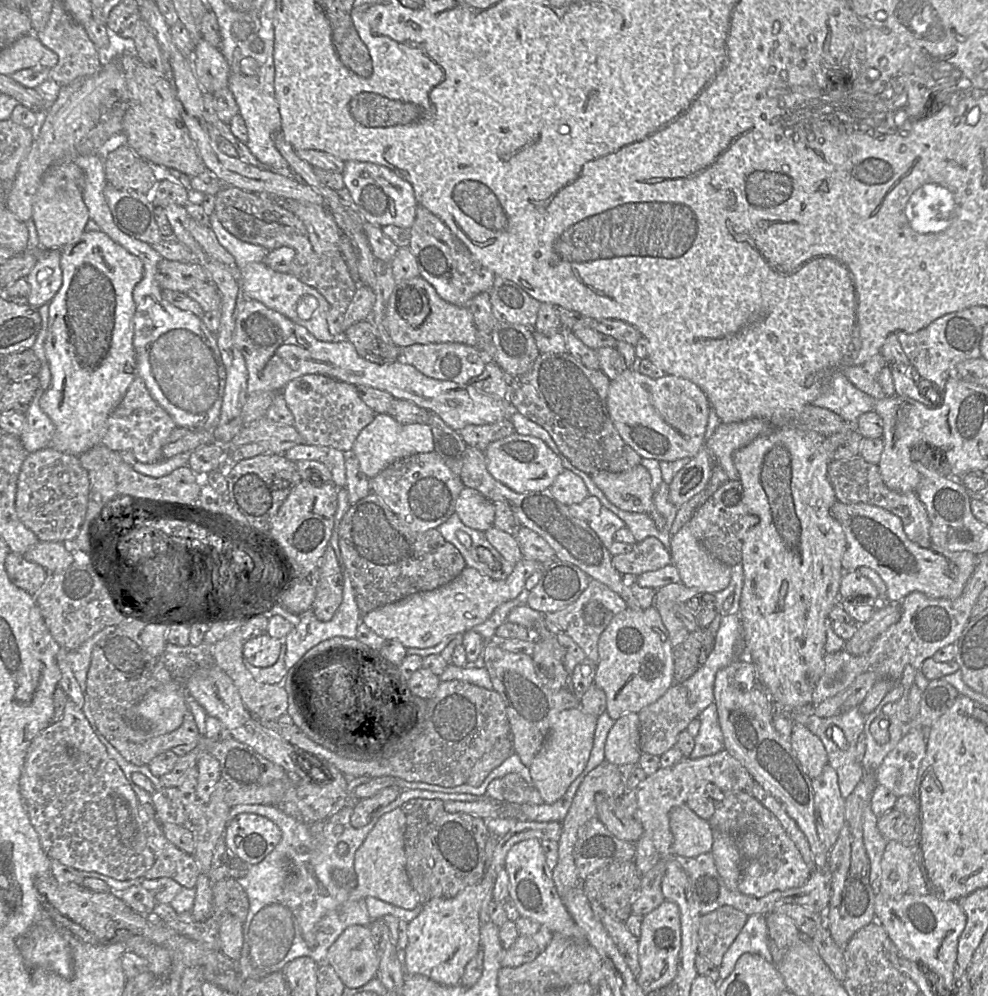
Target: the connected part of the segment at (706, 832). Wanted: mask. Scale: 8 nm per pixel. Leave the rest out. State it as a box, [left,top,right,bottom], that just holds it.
[669,803,714,858]

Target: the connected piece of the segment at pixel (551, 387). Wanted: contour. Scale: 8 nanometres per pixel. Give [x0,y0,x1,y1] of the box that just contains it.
[507,352,640,474]

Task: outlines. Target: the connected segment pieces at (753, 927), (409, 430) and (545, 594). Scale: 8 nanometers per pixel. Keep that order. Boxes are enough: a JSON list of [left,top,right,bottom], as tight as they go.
[[718,915,772,980],[350,414,433,479],[524,558,589,613]]

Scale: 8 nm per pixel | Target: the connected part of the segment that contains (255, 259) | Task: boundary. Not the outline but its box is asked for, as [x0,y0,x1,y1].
[209,215,335,342]

